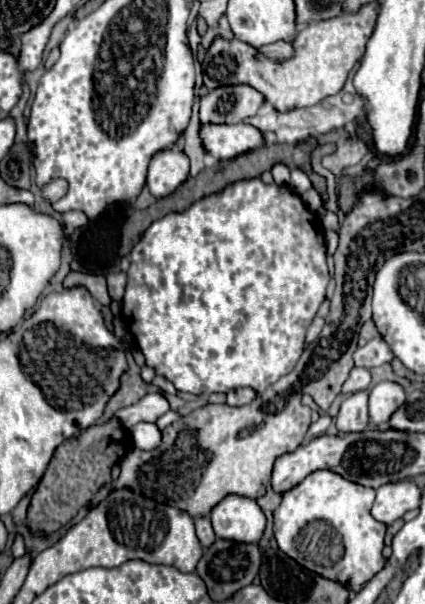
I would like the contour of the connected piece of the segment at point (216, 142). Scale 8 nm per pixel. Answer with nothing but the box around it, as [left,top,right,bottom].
[200,125,264,161]

